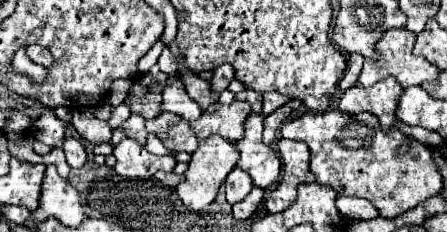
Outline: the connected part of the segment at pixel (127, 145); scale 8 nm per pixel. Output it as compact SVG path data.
M122 139L114 147L114 171L128 179L150 179L156 171L172 171L176 159L172 155L152 155L132 139Z

